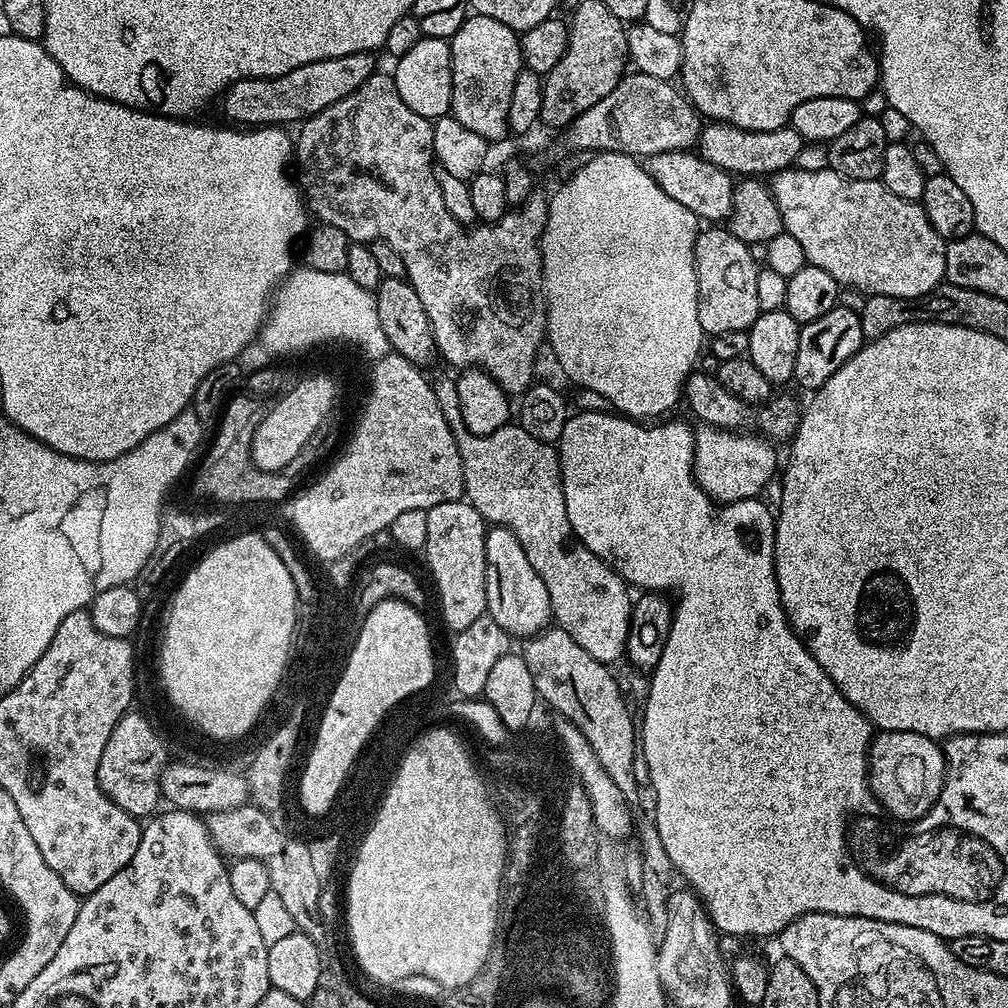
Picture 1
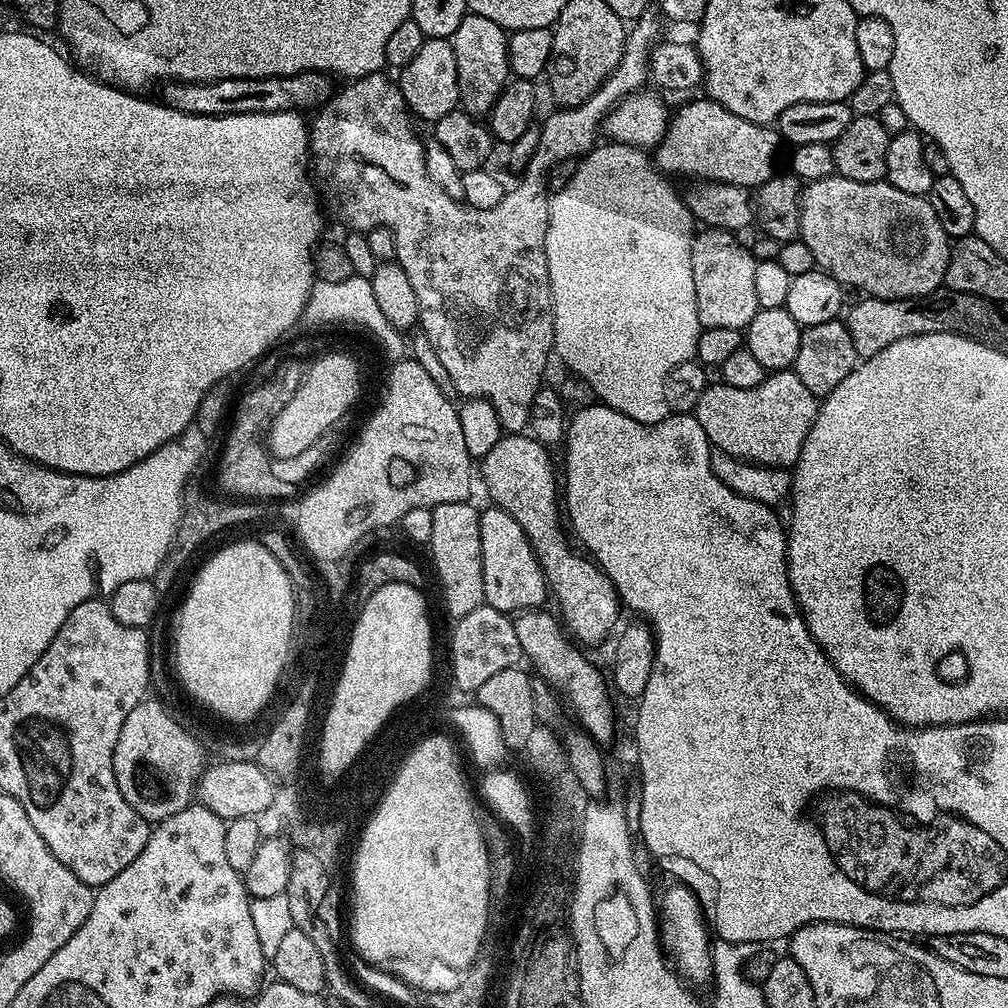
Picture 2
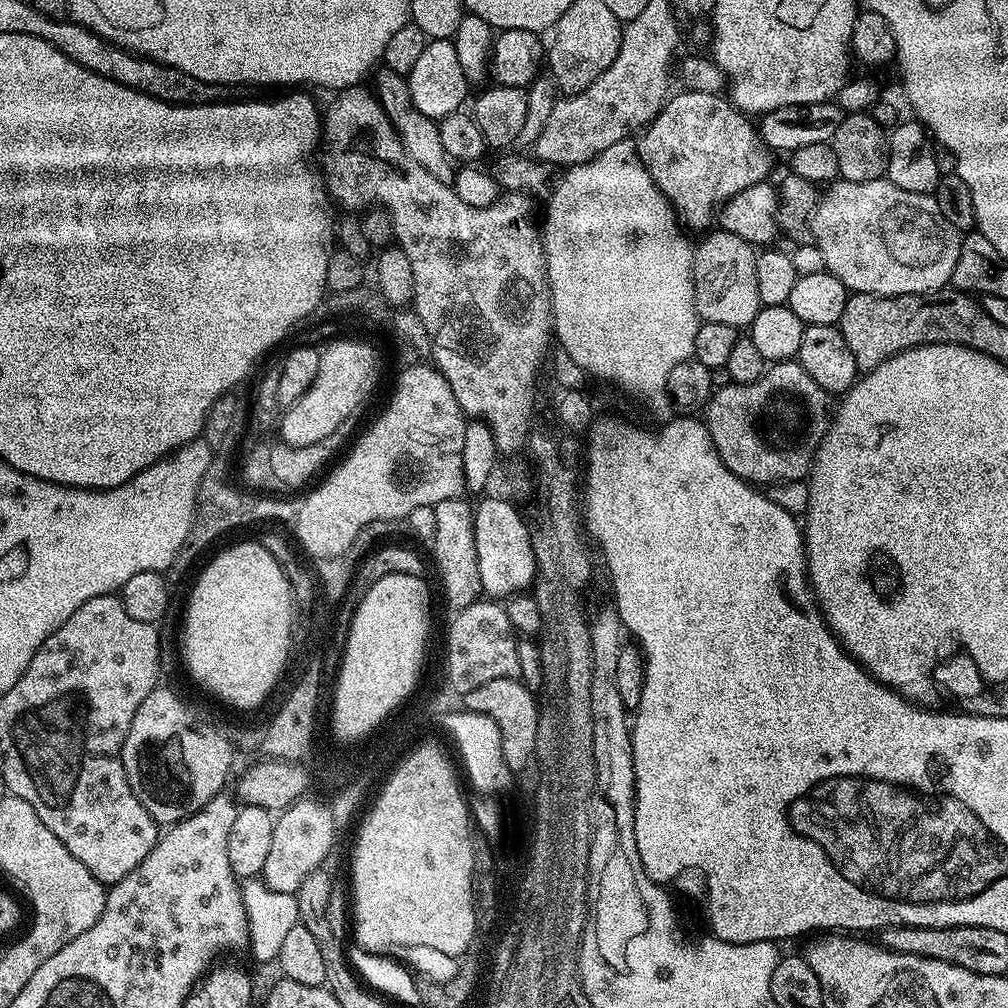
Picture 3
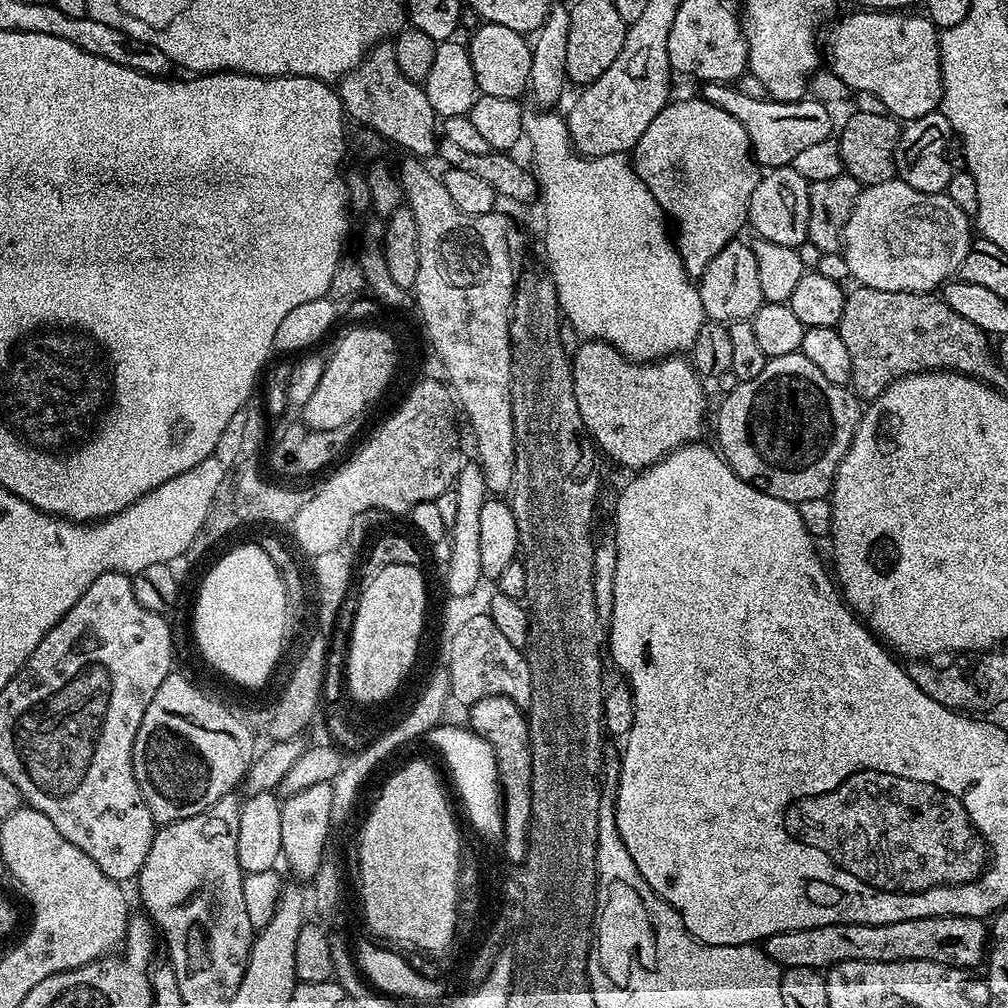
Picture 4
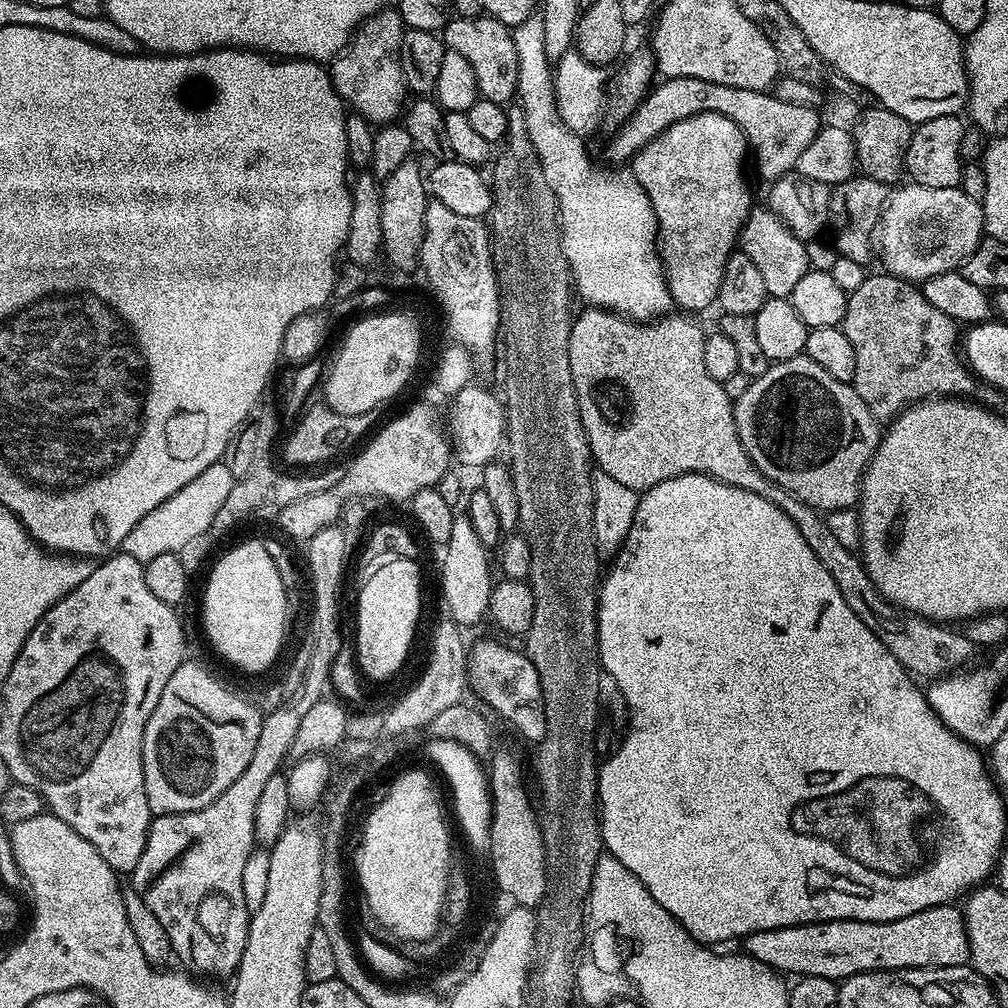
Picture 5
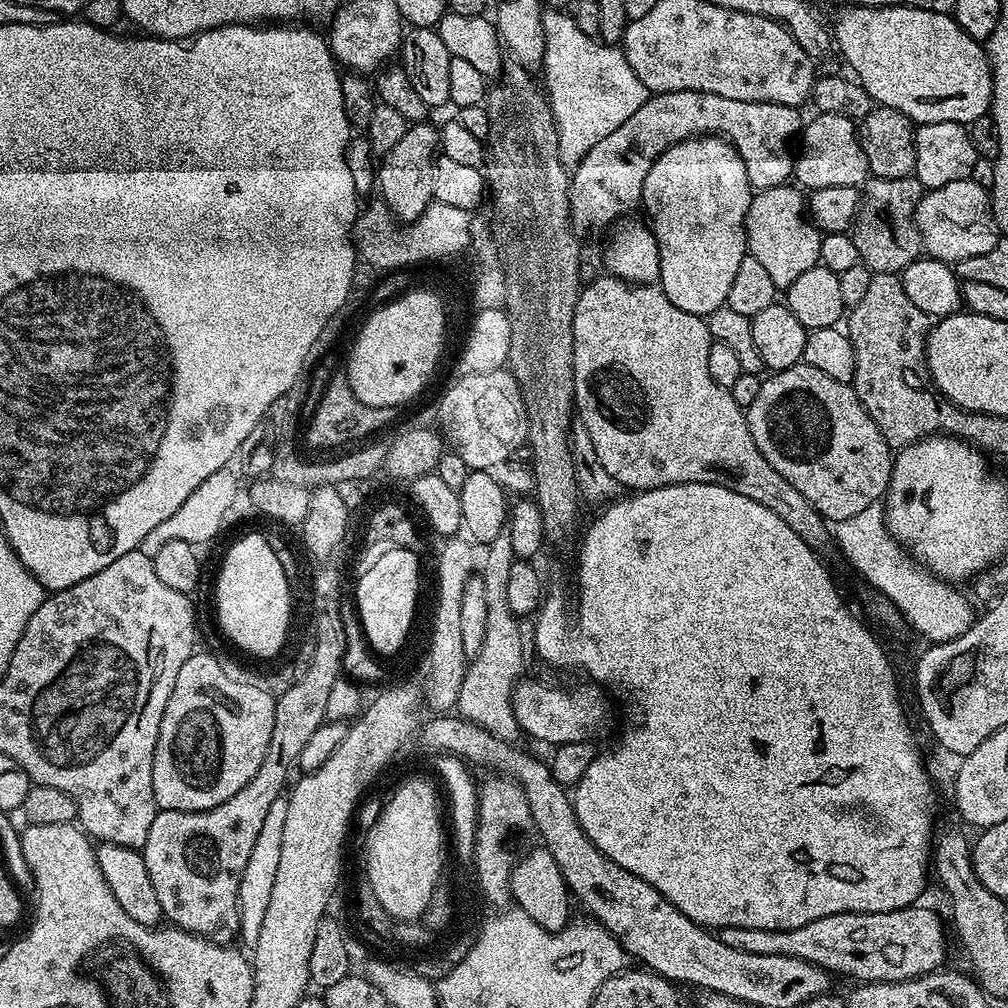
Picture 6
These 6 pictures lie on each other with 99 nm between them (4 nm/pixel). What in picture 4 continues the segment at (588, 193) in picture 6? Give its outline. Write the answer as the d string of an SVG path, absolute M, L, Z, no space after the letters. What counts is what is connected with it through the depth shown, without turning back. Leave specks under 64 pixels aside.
M708 82L703 85L702 98L738 118L748 135L748 144L752 147L752 155L759 167L764 170L783 168L791 165L802 150L814 146L814 142L829 139L834 132L829 105L816 99L773 100L771 98L752 98L742 94L728 82Z

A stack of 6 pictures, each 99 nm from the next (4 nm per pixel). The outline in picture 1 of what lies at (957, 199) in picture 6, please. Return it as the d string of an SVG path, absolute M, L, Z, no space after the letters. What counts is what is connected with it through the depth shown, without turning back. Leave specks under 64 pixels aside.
M793 166L771 177L770 187L782 214L784 231L802 246L809 264L826 270L845 289L857 288L868 296L918 298L932 292L944 280L946 241L930 226L923 204L890 194L880 180L848 180L831 168L811 172Z

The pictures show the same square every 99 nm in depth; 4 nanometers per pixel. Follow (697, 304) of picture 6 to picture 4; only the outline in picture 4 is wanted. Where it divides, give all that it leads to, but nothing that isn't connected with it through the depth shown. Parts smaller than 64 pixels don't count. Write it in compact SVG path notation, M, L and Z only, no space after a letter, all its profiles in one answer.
M703 98L673 99L661 110L658 118L646 126L646 134L638 138L630 159L638 178L646 182L646 190L650 190L650 194L654 194L660 203L661 212L676 219L676 232L680 237L675 237L674 243L680 261L684 263L689 277L699 278L706 266L714 262L718 250L741 235L740 227L745 227L748 219L750 198L762 175L752 155L752 147L748 144L748 135L742 122Z

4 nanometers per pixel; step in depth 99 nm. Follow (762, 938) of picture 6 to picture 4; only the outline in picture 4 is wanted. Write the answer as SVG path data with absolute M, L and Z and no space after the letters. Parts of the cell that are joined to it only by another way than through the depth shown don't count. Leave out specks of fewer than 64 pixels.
M931 916L914 918L889 924L831 924L806 930L786 930L782 934L767 936L762 942L764 953L781 969L815 968L827 970L838 962L865 960L866 962L898 962L899 960L925 960L935 964L946 964L950 968L969 970L985 963L990 947L990 928L979 916Z

